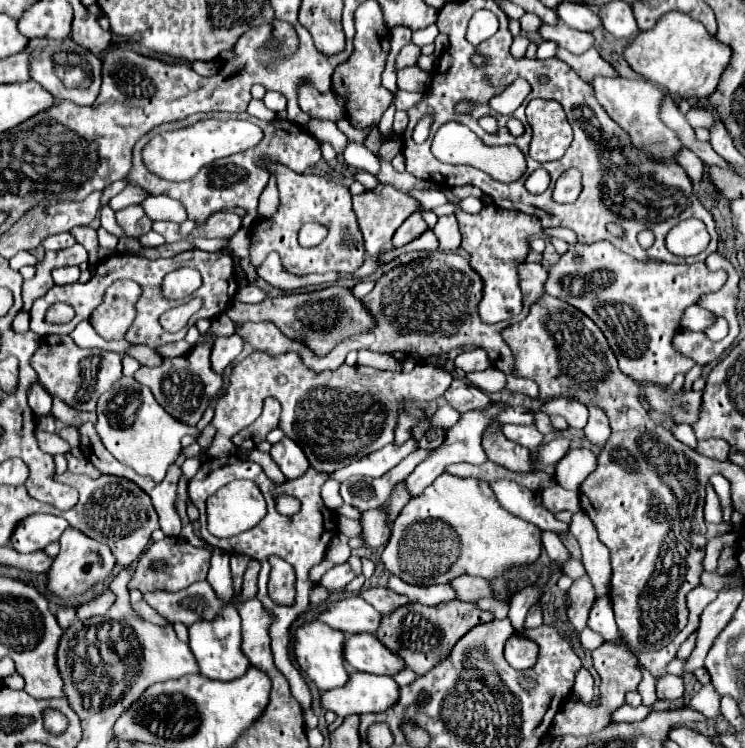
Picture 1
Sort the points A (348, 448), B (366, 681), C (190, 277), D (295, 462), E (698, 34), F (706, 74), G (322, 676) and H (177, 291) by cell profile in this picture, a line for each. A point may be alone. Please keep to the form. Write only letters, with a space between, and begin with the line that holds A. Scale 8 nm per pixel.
A
B
C H
D
E F
G

